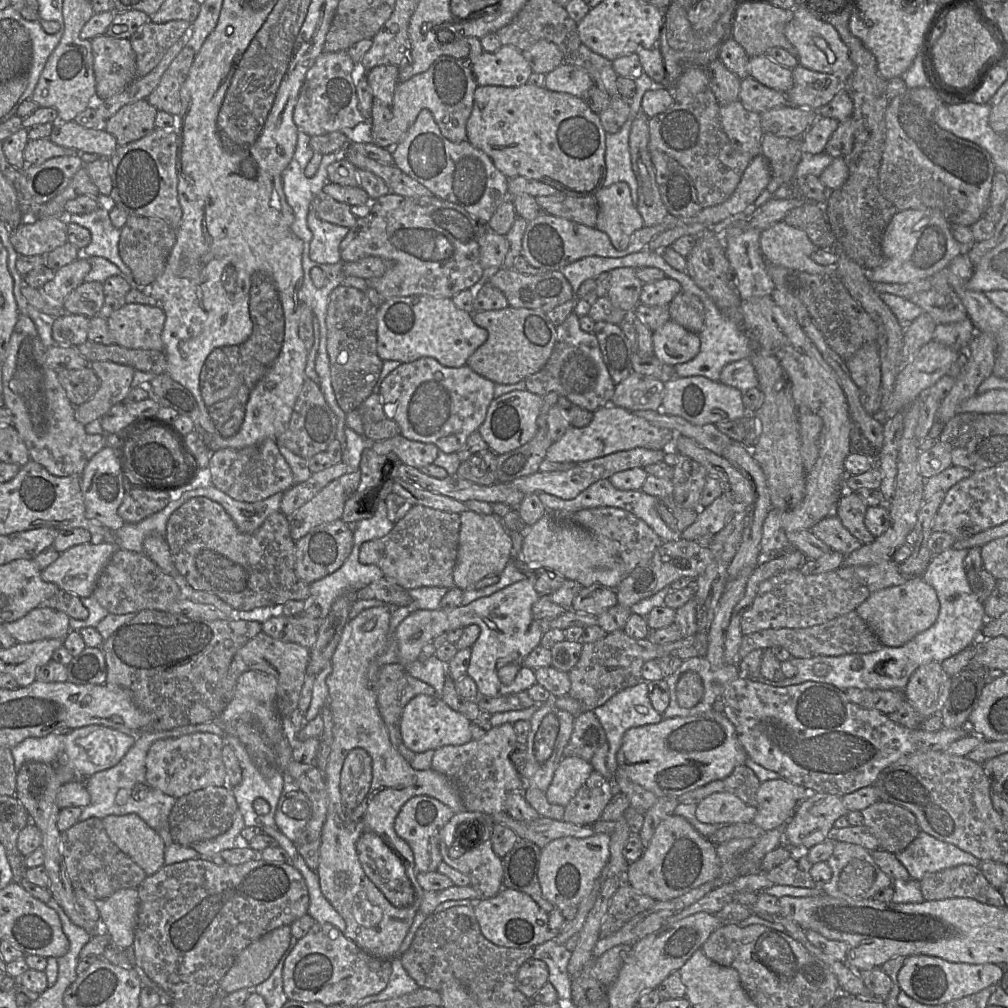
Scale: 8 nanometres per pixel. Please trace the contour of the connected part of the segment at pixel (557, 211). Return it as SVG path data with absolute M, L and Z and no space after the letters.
M556 194L535 197L541 210L551 216L561 217L590 228L596 226L598 205L593 195L572 196Z

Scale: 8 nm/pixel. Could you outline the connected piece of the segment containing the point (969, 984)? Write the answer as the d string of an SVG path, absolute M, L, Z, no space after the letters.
M913 955L905 958L897 980L901 990L918 1002L927 1005L945 1005L952 1000L999 984L1004 973L1005 971L1000 965L993 963L955 963L934 956Z

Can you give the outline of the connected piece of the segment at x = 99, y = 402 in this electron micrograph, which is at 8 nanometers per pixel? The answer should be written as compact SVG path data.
M110 361L91 362L89 366L99 377L100 387L90 400L75 407L76 419L83 425L101 419L111 407L126 402L136 371L131 366Z

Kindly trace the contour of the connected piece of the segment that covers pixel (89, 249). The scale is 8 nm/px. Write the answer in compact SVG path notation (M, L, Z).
M99 207L88 214L68 214L63 219L90 231L91 242L81 250L83 257L105 258L120 269L125 280L133 281L131 269L119 255L120 230L113 225L106 209Z

